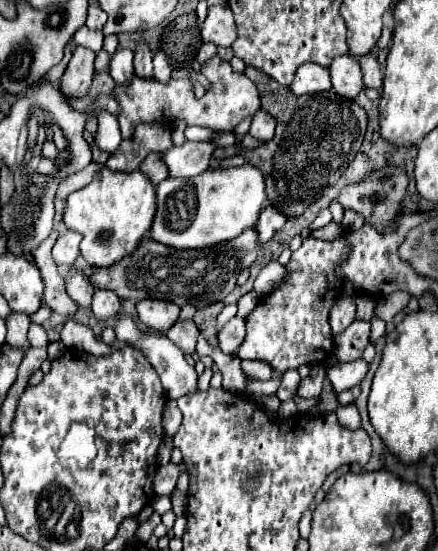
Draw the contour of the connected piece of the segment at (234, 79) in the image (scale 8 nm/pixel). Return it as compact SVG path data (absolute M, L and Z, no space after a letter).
M218 55L214 59L210 59L210 63L206 63L206 67L202 67L202 75L206 75L212 83L212 89L204 93L202 99L196 99L192 89L192 83L188 79L172 79L170 83L160 83L156 79L132 79L130 87L116 87L114 97L118 99L122 113L118 115L118 123L120 123L120 131L122 131L122 139L130 139L134 133L134 127L138 123L178 123L184 121L186 125L198 125L198 127L208 127L212 131L232 131L244 117L252 117L258 109L260 109L260 95L256 85L244 75L244 73L236 73L228 61L220 59Z

